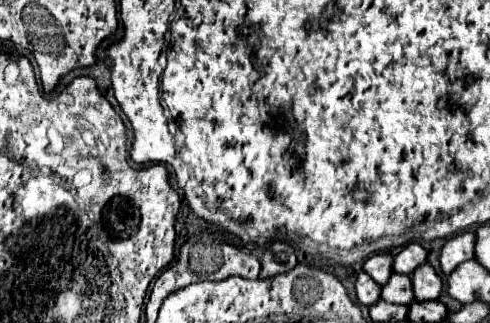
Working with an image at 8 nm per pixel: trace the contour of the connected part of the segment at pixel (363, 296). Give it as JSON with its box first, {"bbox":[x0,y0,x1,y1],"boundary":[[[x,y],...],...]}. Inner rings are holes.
{"bbox":[356,272,382,306],"boundary":[[[366,272],[358,274],[358,280],[356,280],[356,298],[362,304],[366,304],[366,306],[374,304],[374,300],[380,300],[380,292],[382,292],[382,286],[374,284],[374,280],[370,280],[370,276],[366,276]]]}

